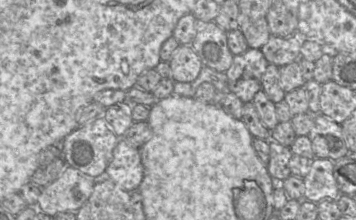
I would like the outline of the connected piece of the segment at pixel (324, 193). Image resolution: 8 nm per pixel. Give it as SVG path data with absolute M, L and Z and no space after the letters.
M330 159L311 160L309 173L304 177L304 200L319 203L322 200L337 200L340 190L333 174L334 162Z

